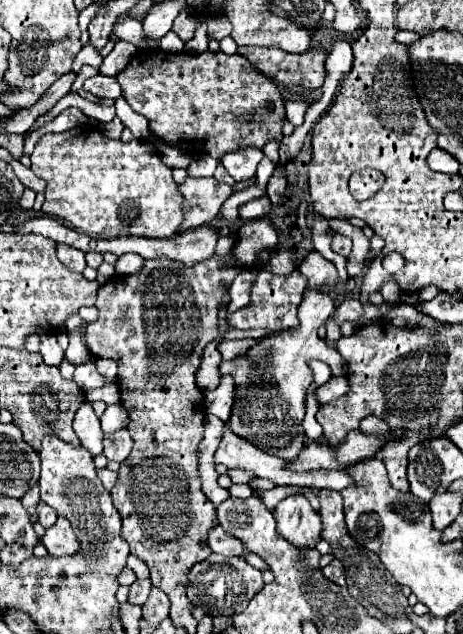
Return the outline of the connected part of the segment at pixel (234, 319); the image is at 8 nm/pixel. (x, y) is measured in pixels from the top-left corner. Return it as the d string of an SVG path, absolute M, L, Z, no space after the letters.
M260 270L258 278L252 286L252 296L250 296L250 304L232 312L228 316L228 324L232 328L238 330L248 330L248 328L266 328L272 332L282 332L288 328L296 328L298 326L298 306L302 300L302 294L306 290L306 278L294 270L290 276L276 276L272 272Z

